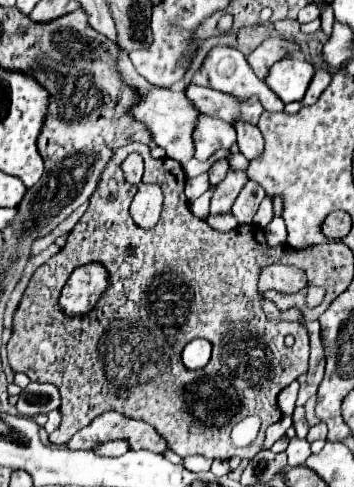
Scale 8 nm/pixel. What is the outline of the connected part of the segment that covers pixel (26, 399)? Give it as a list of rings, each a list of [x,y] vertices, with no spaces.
[[[30,383],[26,389],[22,389],[16,405],[22,417],[50,413],[52,409],[58,409],[58,407],[60,407],[58,389],[54,385],[42,385],[42,383]]]

